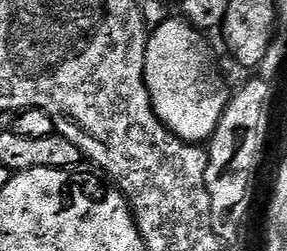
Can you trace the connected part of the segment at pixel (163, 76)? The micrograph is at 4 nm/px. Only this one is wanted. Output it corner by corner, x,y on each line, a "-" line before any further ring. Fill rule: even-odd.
185,19
178,21
162,21
153,26
152,32
146,38
146,58
144,59
144,79
148,87
148,95
156,115
161,121
178,136
181,141
195,143
209,142
216,127
226,110
228,92
226,81
218,74
218,65
206,46
207,38
197,29
187,23

